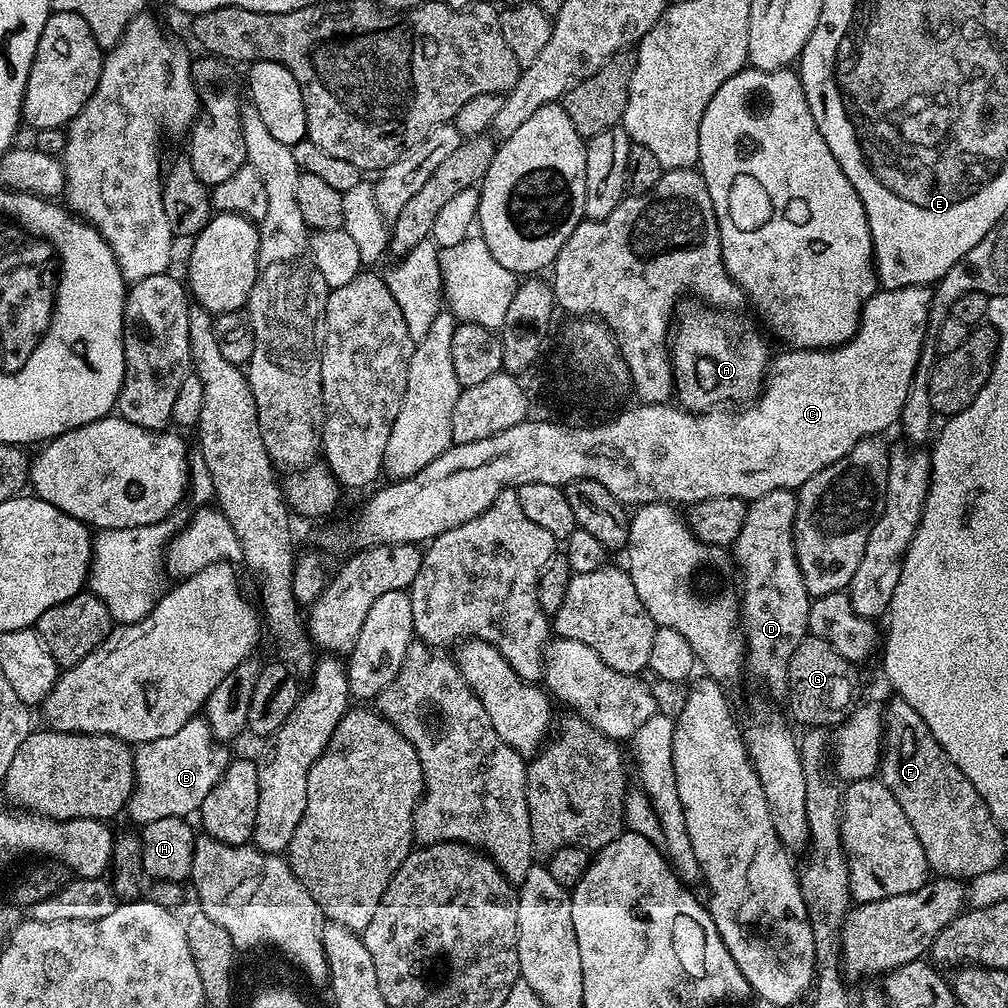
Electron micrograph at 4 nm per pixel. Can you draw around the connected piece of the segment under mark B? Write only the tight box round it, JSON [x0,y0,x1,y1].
[127,718,230,826]

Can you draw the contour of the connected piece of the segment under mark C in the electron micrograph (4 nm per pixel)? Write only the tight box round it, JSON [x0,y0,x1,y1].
[684,287,932,506]

